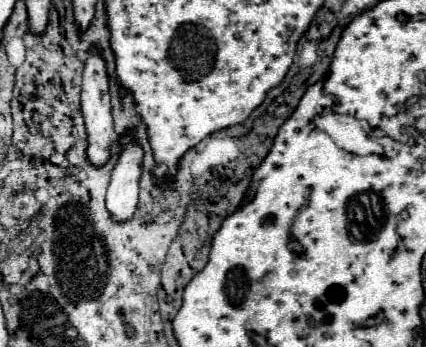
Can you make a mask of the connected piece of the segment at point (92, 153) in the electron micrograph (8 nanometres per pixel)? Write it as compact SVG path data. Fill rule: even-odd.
M94 45L88 51L88 57L84 61L82 71L82 113L88 129L88 159L94 165L102 165L110 157L110 145L114 141L114 127L112 127L112 115L110 115L110 91L108 91L108 73L106 73L106 61L100 53L100 49Z

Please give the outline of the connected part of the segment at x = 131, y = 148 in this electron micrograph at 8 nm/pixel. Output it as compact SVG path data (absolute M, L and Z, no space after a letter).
M126 129L118 137L120 155L112 169L112 179L106 193L106 207L116 221L126 221L134 215L138 203L138 181L142 175L144 151L136 141L136 131Z

